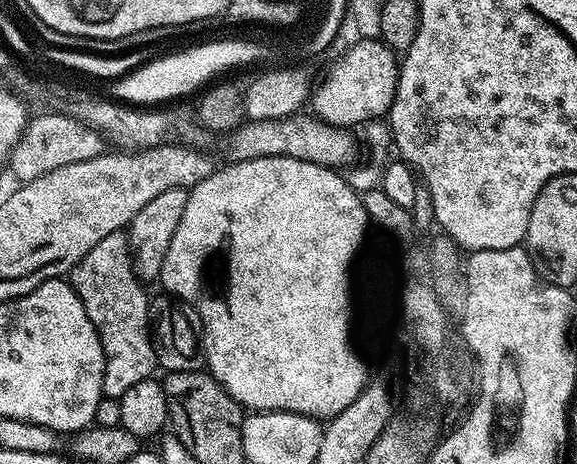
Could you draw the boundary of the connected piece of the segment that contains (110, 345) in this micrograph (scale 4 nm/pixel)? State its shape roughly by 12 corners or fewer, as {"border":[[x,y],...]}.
{"border":[[125,230],[71,271],[87,309],[129,310],[133,326],[99,326],[101,393],[120,399],[158,369],[151,322]]}

